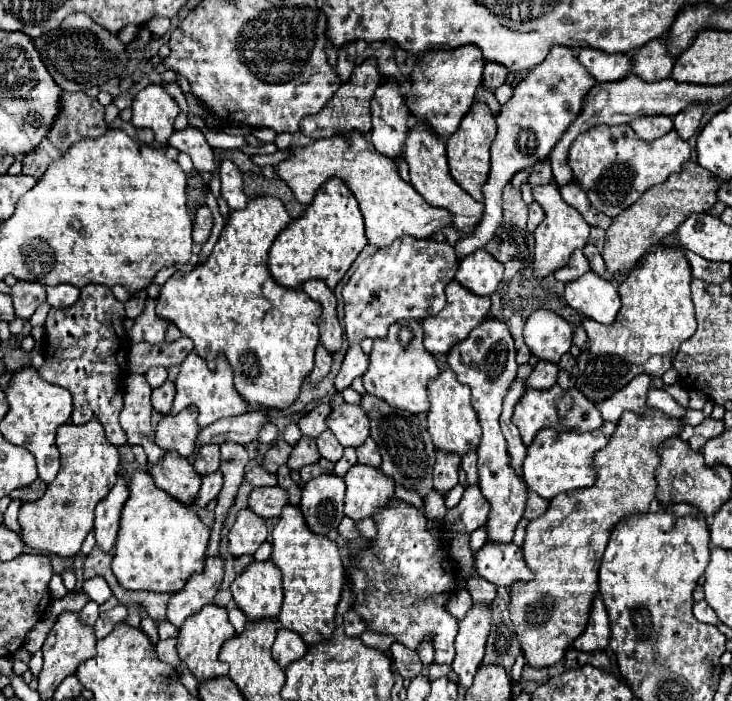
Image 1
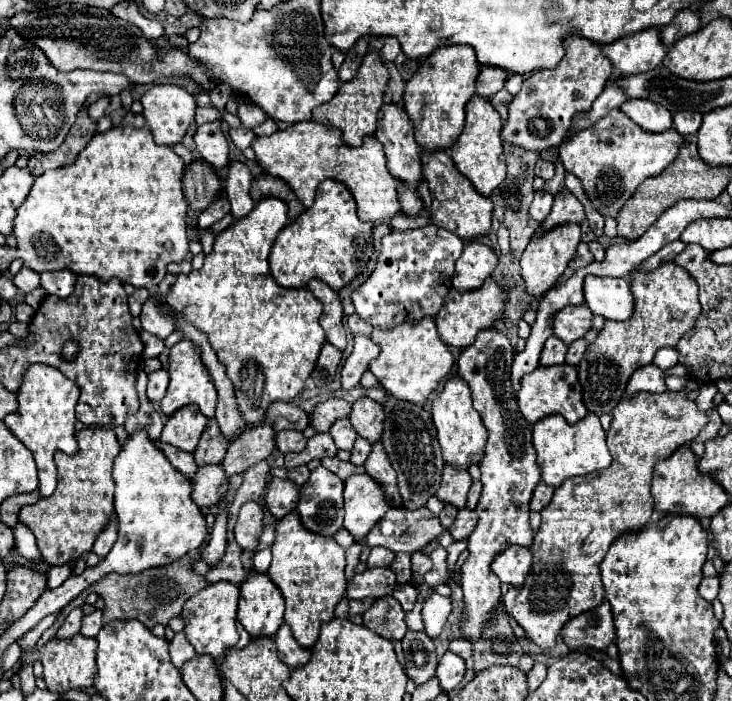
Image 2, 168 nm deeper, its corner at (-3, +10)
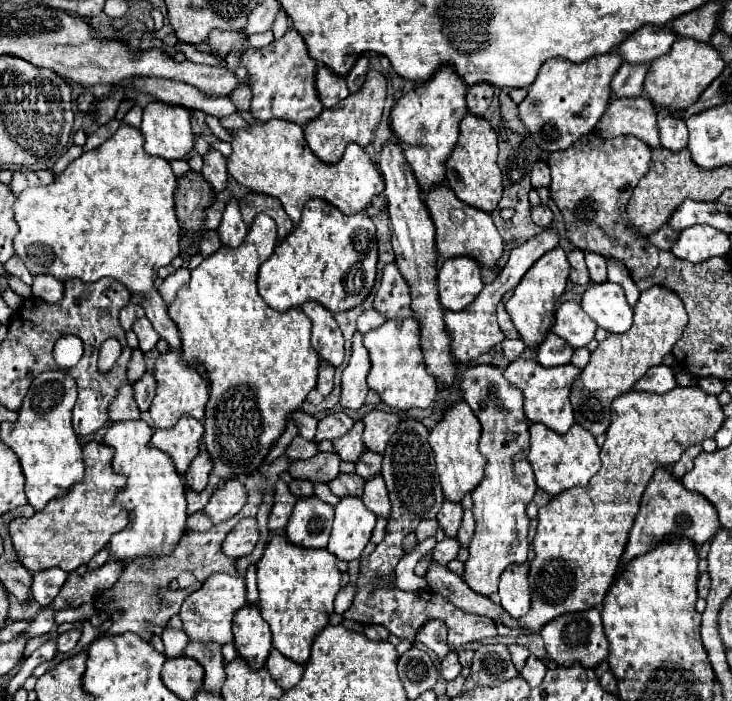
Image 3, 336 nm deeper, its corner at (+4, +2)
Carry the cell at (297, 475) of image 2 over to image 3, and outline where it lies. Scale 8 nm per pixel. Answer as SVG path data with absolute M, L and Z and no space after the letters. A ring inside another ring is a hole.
M293 479L293 481L289 483L289 491L291 491L295 497L311 495L311 493L313 493L313 483L307 481L307 479Z

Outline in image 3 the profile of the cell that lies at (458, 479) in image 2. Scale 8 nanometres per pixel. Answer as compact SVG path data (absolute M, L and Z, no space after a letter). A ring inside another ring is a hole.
M449 499L443 501L439 513L437 513L437 521L441 523L445 535L451 535L455 537L457 535L457 529L459 529L459 523L461 523L461 515L463 515L463 505L461 503L453 503Z

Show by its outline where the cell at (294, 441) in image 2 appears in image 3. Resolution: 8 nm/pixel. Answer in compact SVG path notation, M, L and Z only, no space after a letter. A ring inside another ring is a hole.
M295 437L291 441L291 445L285 449L285 455L291 459L291 461L297 461L297 459L311 459L313 455L317 453L317 447L313 441L307 441L303 437Z

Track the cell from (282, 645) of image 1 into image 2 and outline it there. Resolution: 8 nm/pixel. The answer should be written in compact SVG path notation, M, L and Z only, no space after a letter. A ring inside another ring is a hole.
M282 625L280 631L274 637L276 649L278 649L278 657L290 667L290 669L298 669L302 665L306 665L306 661L310 659L310 649L304 649L296 643L296 639L292 637L292 631L288 625Z

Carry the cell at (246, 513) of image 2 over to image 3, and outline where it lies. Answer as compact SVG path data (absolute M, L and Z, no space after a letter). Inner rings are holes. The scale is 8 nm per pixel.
M247 517L241 519L225 537L223 541L223 553L231 559L239 559L249 555L255 549L255 543L259 539L259 529L257 529L257 521Z

